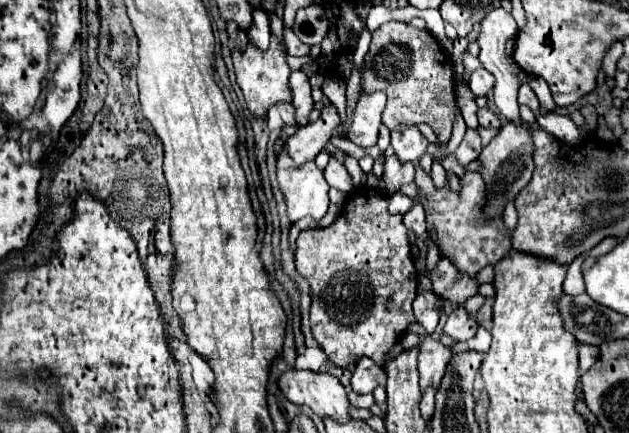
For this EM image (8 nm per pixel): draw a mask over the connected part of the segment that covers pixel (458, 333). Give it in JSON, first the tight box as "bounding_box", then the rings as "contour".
{"bounding_box":[444,308,478,340],"contour":[[[454,308],[448,316],[448,322],[444,326],[444,332],[452,336],[454,340],[470,340],[478,330],[478,324],[472,314],[466,312],[466,308]]]}

